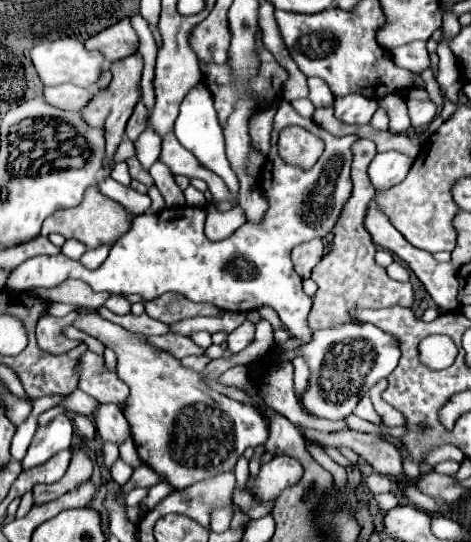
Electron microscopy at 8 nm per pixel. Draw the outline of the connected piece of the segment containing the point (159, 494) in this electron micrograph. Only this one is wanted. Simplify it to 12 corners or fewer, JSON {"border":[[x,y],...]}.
{"border":[[169,483],[151,487],[143,507],[153,509],[165,495],[175,493]]}

